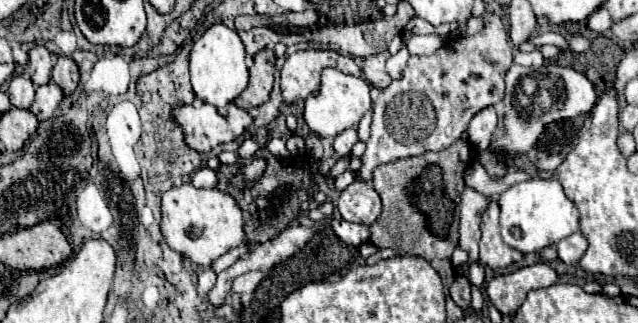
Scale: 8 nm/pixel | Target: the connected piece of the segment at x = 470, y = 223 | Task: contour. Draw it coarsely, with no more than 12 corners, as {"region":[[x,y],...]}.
{"region":[[464,188],[460,246],[478,262],[480,216],[490,198]]}

